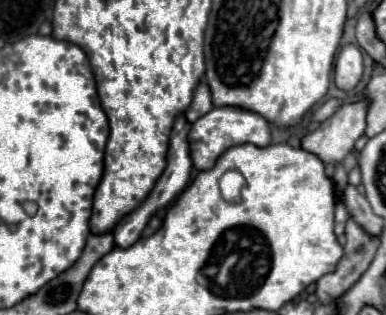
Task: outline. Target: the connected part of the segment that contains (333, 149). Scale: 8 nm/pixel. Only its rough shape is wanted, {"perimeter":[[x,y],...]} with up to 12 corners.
{"perimeter":[[366,103],[344,105],[300,147],[332,177],[366,127]]}

